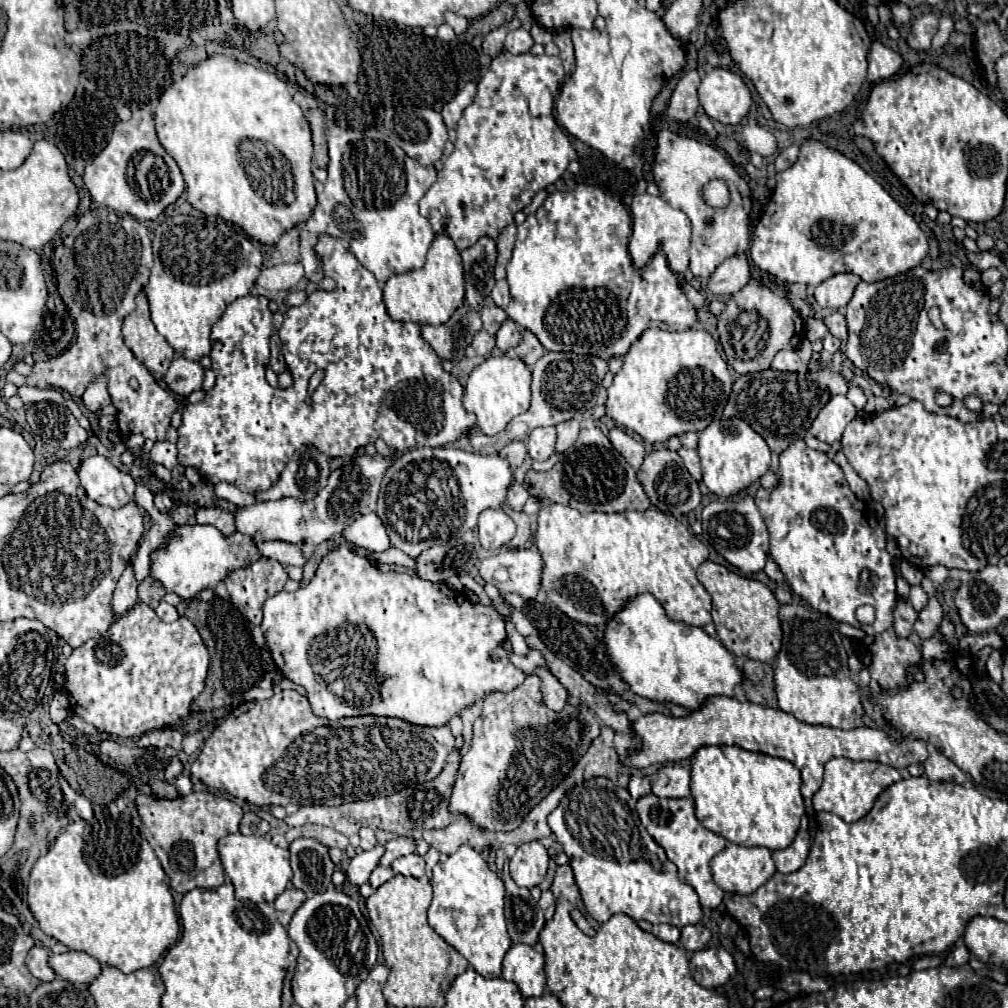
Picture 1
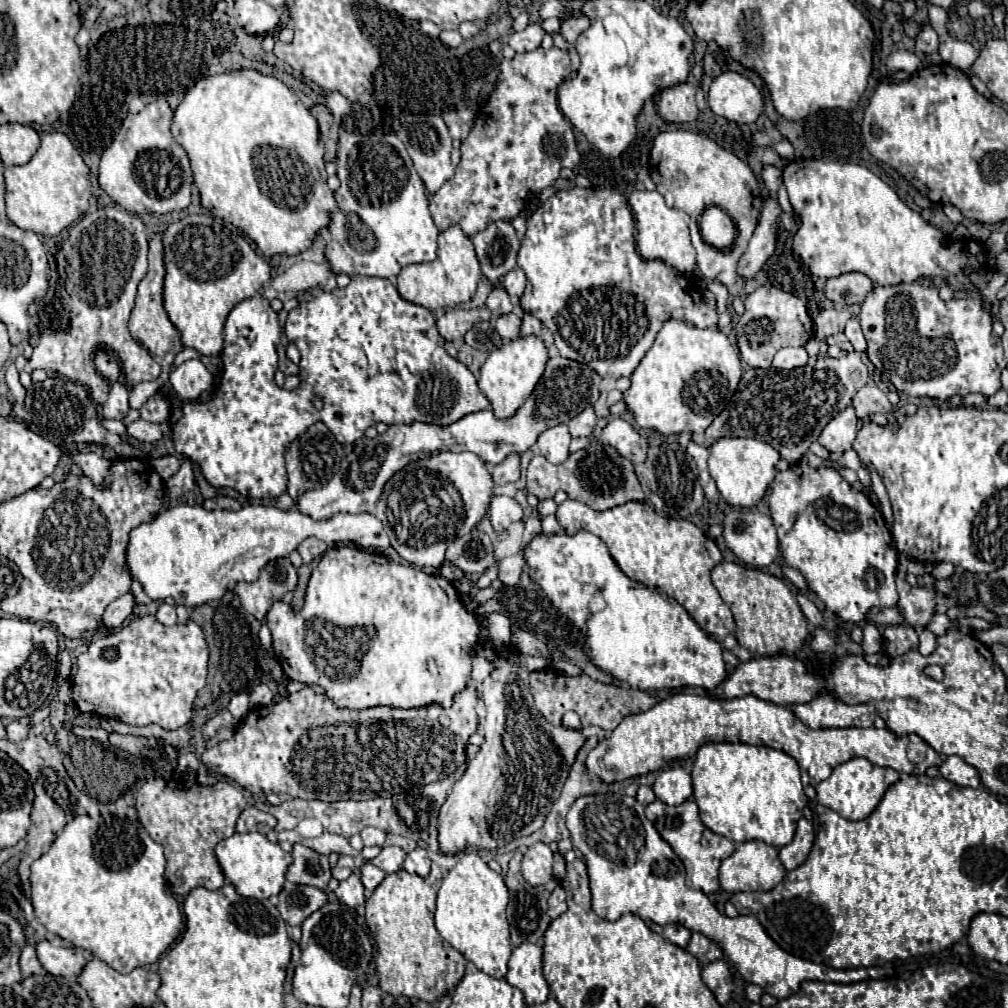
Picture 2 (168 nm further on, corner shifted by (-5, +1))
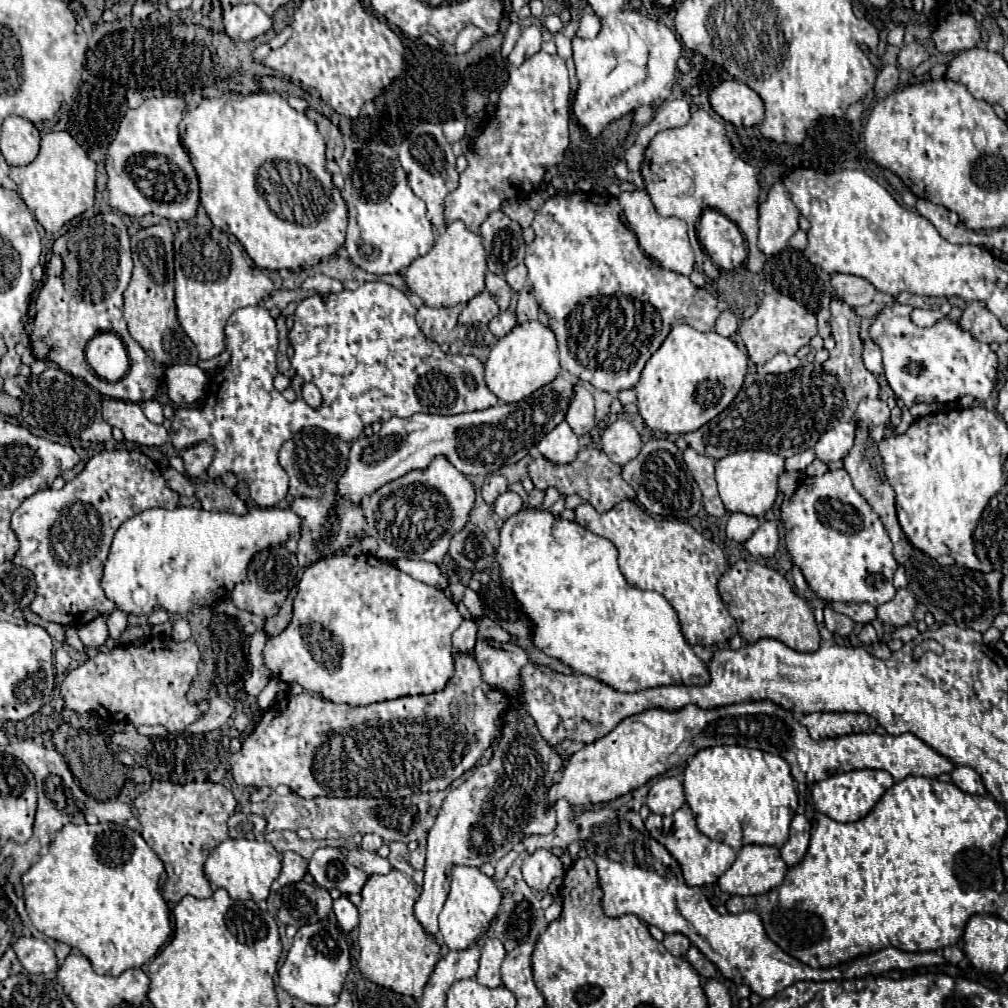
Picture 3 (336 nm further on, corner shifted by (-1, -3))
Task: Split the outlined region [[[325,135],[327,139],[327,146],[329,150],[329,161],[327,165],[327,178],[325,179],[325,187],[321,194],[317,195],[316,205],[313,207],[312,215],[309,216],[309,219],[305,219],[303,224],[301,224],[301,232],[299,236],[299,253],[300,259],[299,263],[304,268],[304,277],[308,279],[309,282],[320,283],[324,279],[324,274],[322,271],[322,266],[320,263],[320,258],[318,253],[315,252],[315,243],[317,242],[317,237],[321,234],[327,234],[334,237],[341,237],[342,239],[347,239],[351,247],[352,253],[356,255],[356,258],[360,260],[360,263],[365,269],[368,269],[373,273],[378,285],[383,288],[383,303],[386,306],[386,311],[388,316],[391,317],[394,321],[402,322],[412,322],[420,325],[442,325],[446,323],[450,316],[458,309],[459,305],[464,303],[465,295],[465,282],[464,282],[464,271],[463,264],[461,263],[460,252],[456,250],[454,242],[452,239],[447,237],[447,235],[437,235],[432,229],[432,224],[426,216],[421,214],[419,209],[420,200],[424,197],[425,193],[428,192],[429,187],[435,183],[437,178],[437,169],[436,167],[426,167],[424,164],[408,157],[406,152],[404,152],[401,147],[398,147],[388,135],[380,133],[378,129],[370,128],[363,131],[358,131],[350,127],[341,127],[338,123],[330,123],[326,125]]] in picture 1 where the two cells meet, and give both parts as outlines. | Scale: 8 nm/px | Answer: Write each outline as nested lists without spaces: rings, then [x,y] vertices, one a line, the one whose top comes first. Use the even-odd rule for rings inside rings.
[[[330,123],[326,125],[325,135],[329,150],[325,187],[323,192],[317,195],[312,215],[300,225],[299,263],[304,268],[305,279],[316,284],[324,279],[320,258],[313,248],[317,237],[321,234],[347,239],[352,253],[365,269],[373,273],[381,287],[393,275],[401,275],[422,268],[427,251],[434,242],[435,232],[430,220],[421,214],[419,203],[429,187],[436,181],[436,167],[426,167],[416,159],[408,157],[406,152],[398,147],[388,135],[380,133],[374,127],[366,131],[358,131],[350,127],[341,127],[338,123]]]
[[[435,234],[423,267],[393,275],[382,288],[383,303],[392,320],[420,325],[442,325],[464,303],[465,282],[460,252],[447,235]]]

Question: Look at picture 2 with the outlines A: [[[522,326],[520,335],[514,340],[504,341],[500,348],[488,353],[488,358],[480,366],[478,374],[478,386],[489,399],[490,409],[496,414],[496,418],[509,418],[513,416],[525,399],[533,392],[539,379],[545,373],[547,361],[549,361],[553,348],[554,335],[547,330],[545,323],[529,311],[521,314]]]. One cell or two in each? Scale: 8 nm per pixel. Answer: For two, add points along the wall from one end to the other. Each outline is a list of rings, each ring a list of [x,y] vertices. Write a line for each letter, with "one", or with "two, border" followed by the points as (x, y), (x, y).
A: two, border (520, 335), (536, 334), (549, 349)

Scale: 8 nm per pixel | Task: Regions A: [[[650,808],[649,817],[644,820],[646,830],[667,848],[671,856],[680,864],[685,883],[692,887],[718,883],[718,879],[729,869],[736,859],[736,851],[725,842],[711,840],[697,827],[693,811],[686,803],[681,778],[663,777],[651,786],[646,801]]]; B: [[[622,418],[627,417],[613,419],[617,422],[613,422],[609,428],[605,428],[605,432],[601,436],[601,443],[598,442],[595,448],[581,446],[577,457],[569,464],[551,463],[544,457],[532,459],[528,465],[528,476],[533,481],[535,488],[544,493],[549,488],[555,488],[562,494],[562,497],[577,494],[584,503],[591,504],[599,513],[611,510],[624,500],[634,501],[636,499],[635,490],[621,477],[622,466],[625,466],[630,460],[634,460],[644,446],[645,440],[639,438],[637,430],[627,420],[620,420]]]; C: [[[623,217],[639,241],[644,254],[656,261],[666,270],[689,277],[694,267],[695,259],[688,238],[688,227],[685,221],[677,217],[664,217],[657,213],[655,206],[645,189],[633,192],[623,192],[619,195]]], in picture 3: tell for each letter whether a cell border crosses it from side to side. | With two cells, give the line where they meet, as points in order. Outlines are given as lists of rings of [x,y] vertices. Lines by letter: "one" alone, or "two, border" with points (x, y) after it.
A: two, border (686, 803), (670, 814), (650, 813)
B: two, border (598, 444), (599, 448), (612, 461), (621, 466)
C: one

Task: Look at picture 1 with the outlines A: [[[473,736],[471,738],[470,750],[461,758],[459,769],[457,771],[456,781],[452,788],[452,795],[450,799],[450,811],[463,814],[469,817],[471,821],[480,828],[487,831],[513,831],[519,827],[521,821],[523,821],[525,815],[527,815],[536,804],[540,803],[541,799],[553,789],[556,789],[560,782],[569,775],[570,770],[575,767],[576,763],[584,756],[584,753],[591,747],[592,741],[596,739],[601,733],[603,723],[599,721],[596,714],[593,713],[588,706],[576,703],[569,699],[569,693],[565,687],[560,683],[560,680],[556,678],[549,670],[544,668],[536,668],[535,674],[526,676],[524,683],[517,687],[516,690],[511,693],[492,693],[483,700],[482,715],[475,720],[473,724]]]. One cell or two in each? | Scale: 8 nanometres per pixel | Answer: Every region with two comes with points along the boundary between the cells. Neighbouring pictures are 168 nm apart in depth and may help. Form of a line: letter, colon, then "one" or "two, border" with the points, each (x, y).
A: two, border (535, 673), (541, 680), (543, 699), (550, 708), (559, 710), (568, 698)

